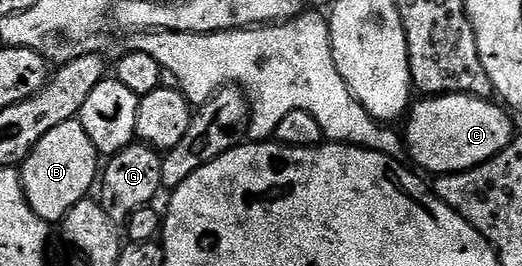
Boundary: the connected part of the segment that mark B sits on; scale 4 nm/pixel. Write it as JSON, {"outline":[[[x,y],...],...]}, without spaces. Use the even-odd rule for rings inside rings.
{"outline":[[[79,119],[62,122],[62,126],[54,126],[54,130],[45,134],[22,162],[20,180],[24,184],[24,193],[34,214],[49,222],[63,220],[65,214],[78,201],[91,193],[88,192],[91,188],[93,191],[98,180],[96,160],[98,161],[98,153],[94,142],[90,142]]]}

